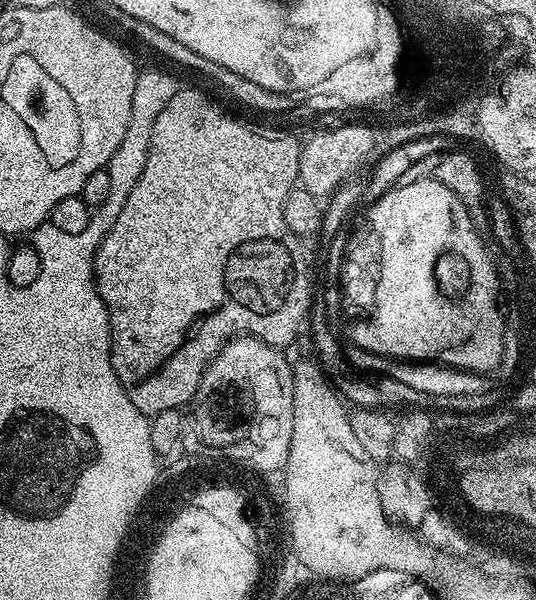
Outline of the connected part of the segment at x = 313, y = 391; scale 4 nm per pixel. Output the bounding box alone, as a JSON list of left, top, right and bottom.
[284,358,440,582]

